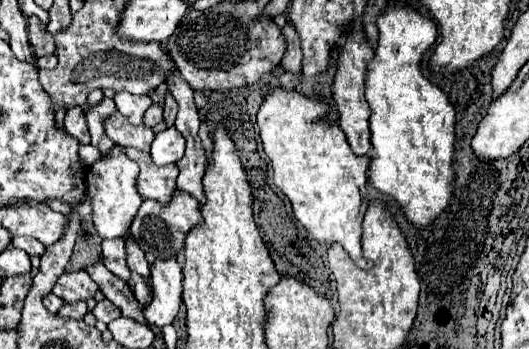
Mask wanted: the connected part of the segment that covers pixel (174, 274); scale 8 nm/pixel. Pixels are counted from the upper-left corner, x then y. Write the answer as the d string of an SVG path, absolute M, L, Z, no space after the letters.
M177 258L155 260L151 268L153 302L143 310L145 320L153 326L163 328L171 324L181 306L181 264Z

